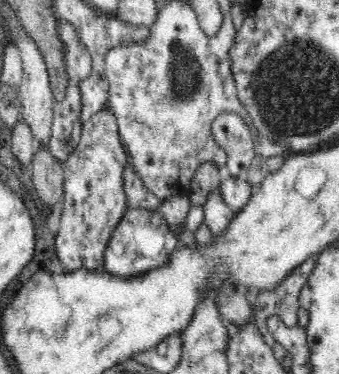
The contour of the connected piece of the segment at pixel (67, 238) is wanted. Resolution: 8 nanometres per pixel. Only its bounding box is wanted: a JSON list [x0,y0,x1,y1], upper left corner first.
[55,106,129,273]

